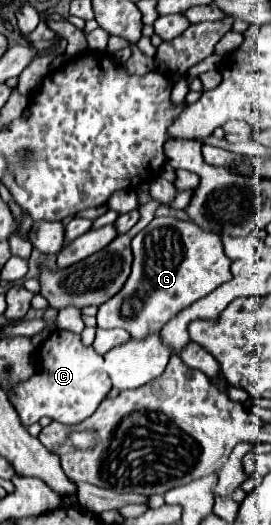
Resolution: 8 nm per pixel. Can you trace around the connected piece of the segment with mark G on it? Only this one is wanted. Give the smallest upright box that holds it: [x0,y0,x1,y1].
[97,217,233,335]

